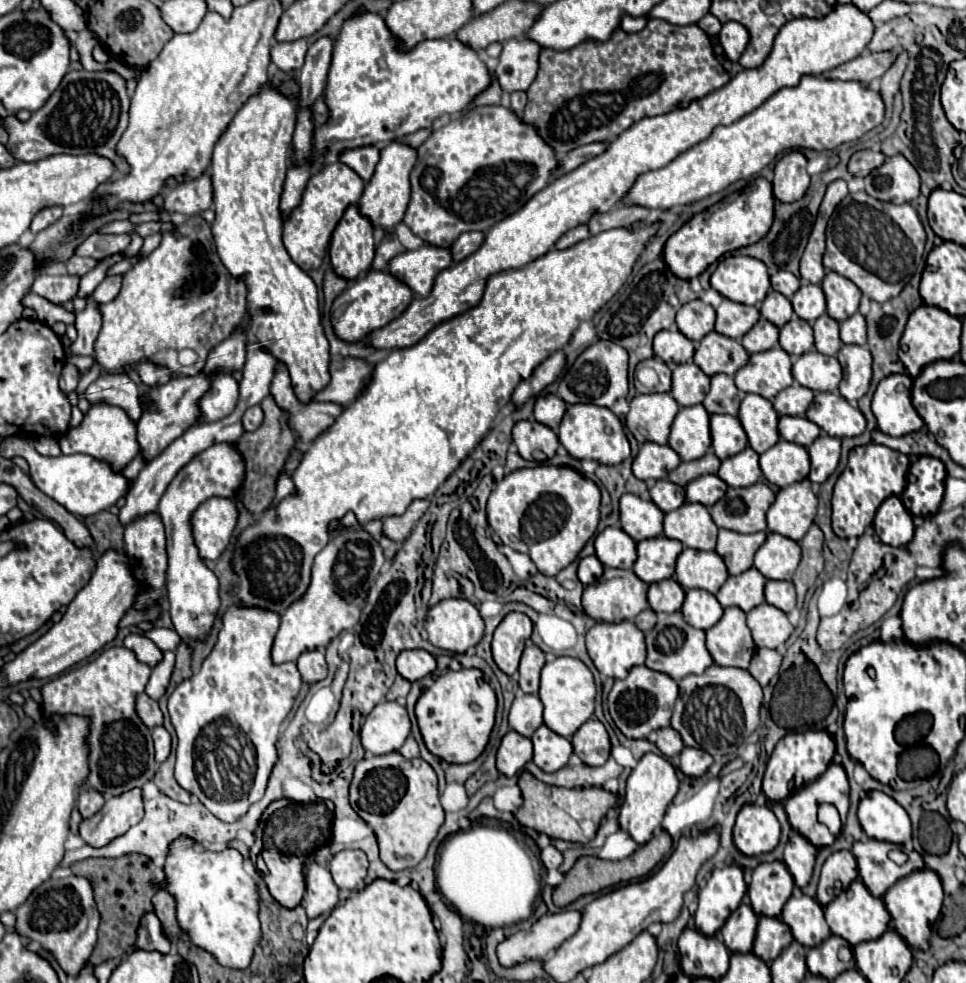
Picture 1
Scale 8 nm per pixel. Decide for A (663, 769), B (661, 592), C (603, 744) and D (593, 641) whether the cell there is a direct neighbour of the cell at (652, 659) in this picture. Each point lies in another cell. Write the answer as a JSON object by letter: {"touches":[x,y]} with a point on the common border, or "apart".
{"A":"apart","B":{"touches":[668,612]},"C":"apart","D":{"touches":[645,649]}}

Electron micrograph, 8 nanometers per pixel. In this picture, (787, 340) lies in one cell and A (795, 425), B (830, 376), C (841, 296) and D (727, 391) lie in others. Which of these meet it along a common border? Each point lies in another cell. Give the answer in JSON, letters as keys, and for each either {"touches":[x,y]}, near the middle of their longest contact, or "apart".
{"A":"apart","B":{"touches":[803,353]},"C":"apart","D":"apart"}

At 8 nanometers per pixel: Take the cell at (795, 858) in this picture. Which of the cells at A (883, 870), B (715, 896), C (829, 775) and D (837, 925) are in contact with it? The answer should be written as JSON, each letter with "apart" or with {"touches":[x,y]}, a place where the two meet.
{"A":"apart","B":"apart","C":{"touches":[806,838]},"D":"apart"}

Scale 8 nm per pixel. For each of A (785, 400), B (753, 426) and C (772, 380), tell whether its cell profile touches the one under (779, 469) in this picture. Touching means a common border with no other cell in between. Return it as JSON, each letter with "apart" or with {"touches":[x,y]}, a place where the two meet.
{"A":"apart","B":{"touches":[769,447]},"C":"apart"}

